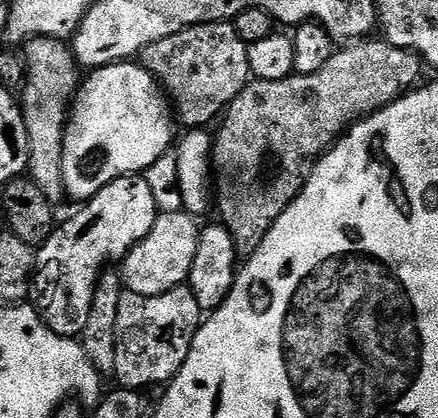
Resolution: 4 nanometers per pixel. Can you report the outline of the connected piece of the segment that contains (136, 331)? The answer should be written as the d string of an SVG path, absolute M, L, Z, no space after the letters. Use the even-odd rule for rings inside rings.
M188 285L176 286L171 292L163 292L163 296L139 296L128 292L122 293L119 300L119 320L115 320L117 343L115 344L115 368L112 377L117 378L116 385L126 390L145 390L160 387L172 382L173 377L183 368L187 360L187 352L191 352L191 344L197 335L197 329L203 321L203 311L199 308L199 300L191 293Z

